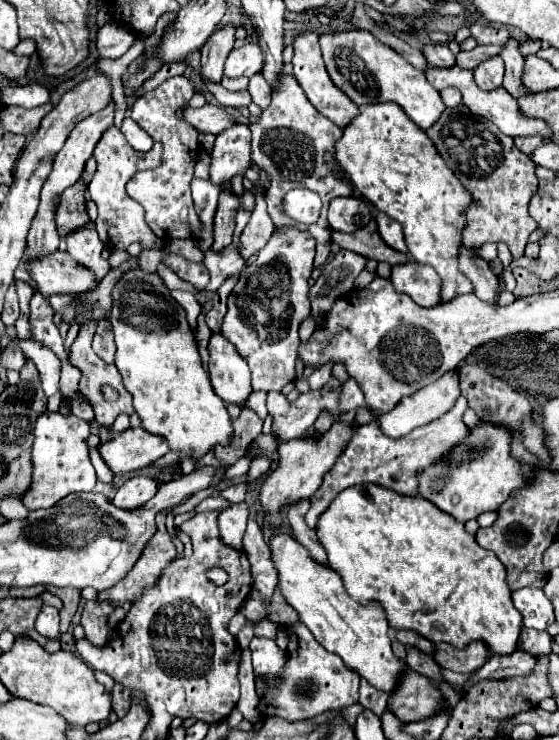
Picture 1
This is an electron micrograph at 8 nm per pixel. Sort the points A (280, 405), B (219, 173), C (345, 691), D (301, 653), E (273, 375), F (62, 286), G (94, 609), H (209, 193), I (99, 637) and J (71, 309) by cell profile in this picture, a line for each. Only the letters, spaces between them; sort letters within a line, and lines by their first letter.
A
B
C D
E
F
G I
H
J

